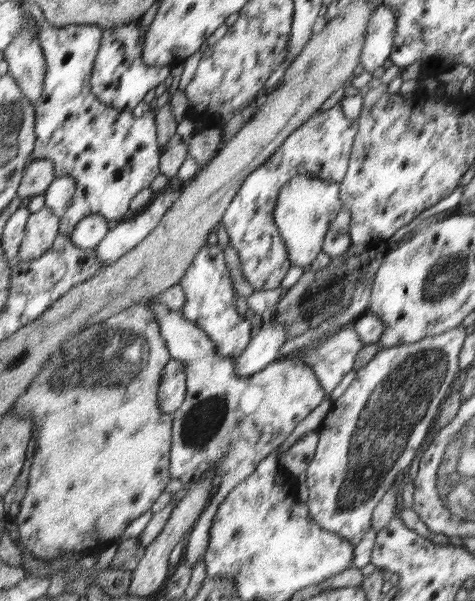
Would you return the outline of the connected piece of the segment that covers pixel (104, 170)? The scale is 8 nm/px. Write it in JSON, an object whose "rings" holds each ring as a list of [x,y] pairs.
{"rings":[[[71,24],[63,27],[55,26],[43,26],[40,30],[40,44],[44,51],[44,56],[47,57],[47,77],[44,79],[43,94],[36,101],[37,104],[37,159],[50,159],[54,167],[55,177],[63,177],[68,175],[76,181],[76,190],[73,194],[69,207],[65,210],[65,213],[60,217],[60,226],[58,229],[58,235],[64,235],[70,237],[70,233],[74,230],[74,227],[87,215],[97,213],[108,219],[107,224],[109,229],[113,229],[119,223],[120,219],[129,211],[129,203],[131,199],[141,191],[150,187],[150,183],[160,174],[159,160],[161,155],[161,149],[157,143],[157,128],[155,113],[149,110],[145,118],[137,118],[133,116],[132,111],[122,110],[111,105],[105,105],[101,103],[101,100],[92,92],[90,86],[90,75],[92,74],[94,59],[97,56],[99,45],[102,40],[102,29],[97,25],[79,25]]]}

